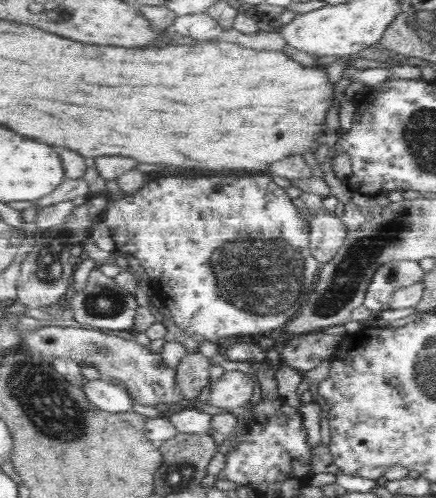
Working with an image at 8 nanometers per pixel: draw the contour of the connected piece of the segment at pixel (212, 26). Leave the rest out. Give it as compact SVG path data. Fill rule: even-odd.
M207 11L180 15L173 22L173 30L200 41L215 40L220 36L222 29L220 22Z

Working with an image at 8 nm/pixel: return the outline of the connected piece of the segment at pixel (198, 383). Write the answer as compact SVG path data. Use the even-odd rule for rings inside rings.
M185 354L181 357L181 362L176 368L178 373L178 383L184 389L184 395L188 399L195 399L204 386L210 383L210 368L213 360L204 354Z

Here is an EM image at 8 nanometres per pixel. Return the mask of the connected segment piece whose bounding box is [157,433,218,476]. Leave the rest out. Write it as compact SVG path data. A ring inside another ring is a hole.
M180 433L170 440L157 445L158 452L166 456L170 464L196 464L198 458L204 460L204 476L207 465L218 451L216 440L210 435Z

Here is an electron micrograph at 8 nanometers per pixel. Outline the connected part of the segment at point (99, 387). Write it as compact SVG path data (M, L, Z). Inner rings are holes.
M101 378L89 381L83 387L86 396L100 410L111 413L132 413L134 412L134 399L123 385L116 385Z

